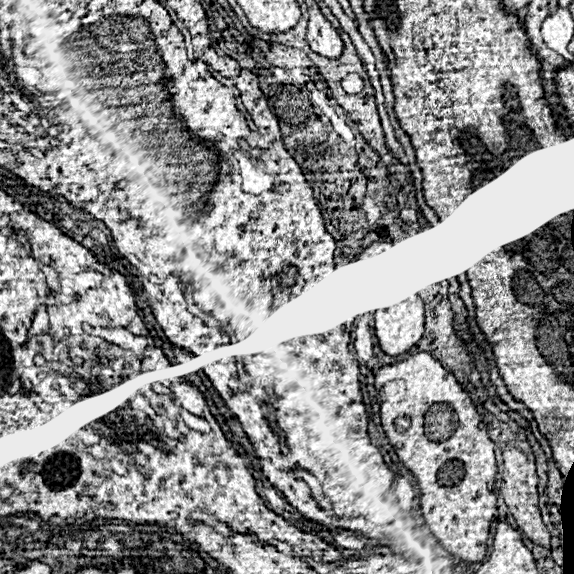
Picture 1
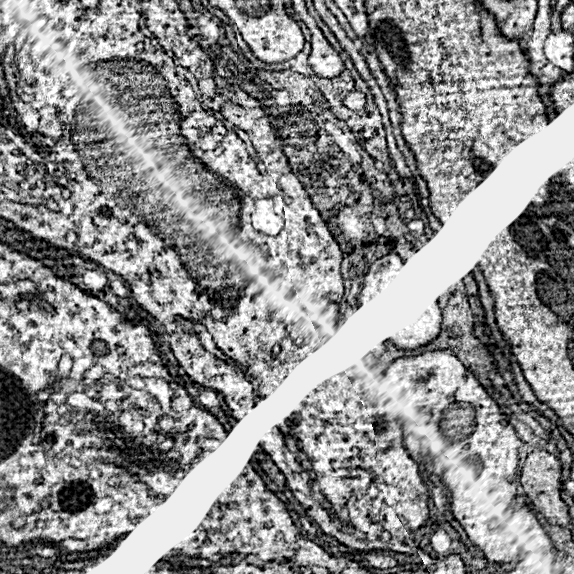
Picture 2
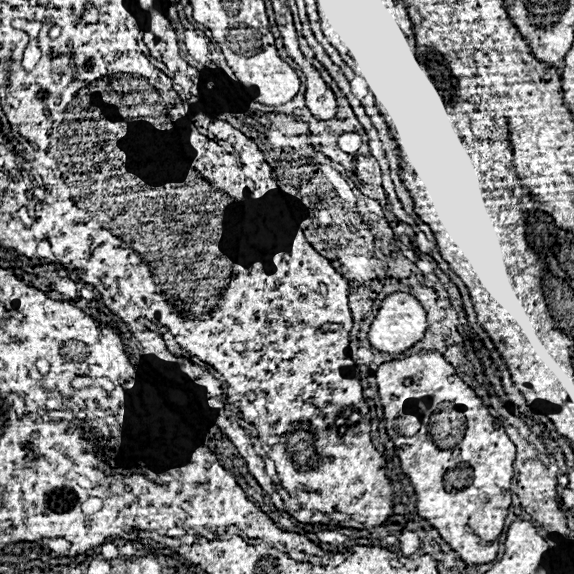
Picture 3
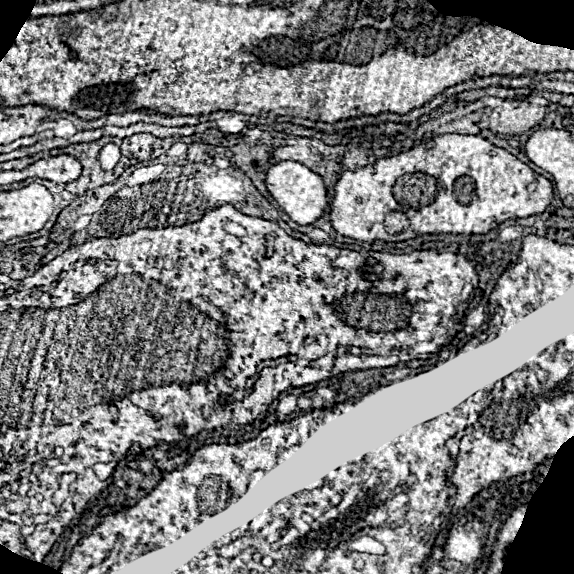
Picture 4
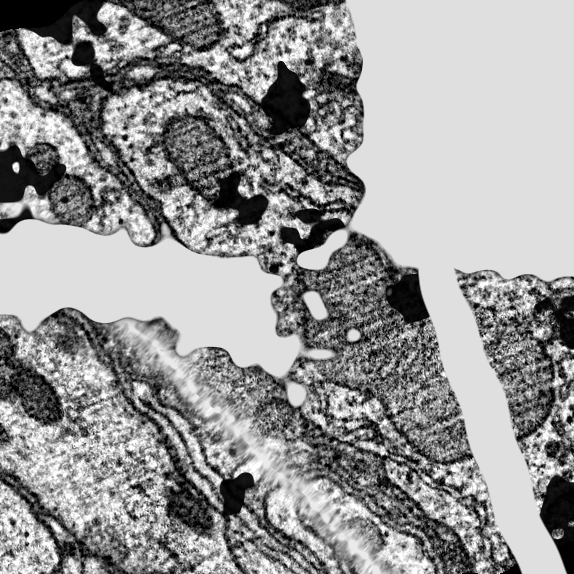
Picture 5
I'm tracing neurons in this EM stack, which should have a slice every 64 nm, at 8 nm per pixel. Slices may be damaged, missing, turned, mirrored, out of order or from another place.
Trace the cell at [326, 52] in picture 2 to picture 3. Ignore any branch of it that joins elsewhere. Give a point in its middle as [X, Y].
[323, 104]

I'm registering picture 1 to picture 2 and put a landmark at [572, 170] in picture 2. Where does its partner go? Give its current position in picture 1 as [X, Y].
[537, 126]

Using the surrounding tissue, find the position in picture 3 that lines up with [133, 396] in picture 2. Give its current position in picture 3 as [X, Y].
[108, 394]

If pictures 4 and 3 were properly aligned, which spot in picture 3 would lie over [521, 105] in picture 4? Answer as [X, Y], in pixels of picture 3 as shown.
[557, 500]

